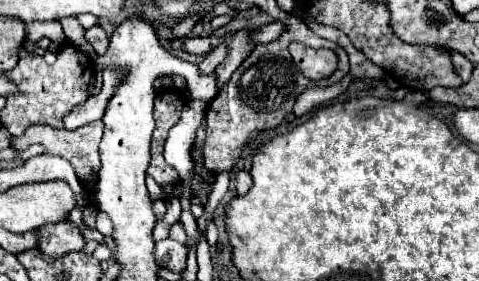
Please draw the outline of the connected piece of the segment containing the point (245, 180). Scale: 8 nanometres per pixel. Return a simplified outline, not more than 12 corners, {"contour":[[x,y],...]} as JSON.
{"contour":[[248,170],[236,172],[238,196],[248,194],[252,188]]}

